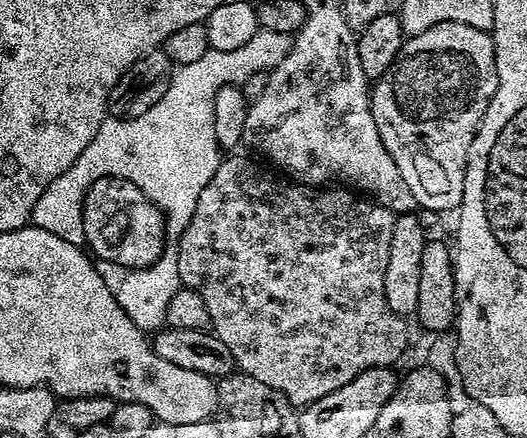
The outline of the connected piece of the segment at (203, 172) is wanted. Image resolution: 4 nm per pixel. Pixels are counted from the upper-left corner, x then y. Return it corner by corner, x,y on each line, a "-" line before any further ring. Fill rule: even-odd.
257,28
255,35
243,47
236,51
215,51
209,48
195,63
178,65
171,75
171,83
167,91
163,91
163,99
155,103
143,115
122,119
119,117
106,116
105,122
99,127
95,139
83,147
79,159
59,175
59,179
51,179
47,191
39,195
39,203
33,208
32,224
43,227
43,231
51,231
51,235
59,235
59,239
67,239
67,243
81,245
83,234
81,224
83,223
83,203
87,191
99,179
104,177
118,177
124,181
135,183
143,195
153,202
154,207
161,212
165,218
166,238
176,239
183,235
187,223
191,223
191,215
195,215
195,203
199,195
203,195
203,187
211,183
211,175
221,166
223,150
215,139
215,123
213,122
213,100
224,85
240,86
253,72
266,72
274,65
281,65
285,57
294,52
295,41
292,36
283,31
267,31

